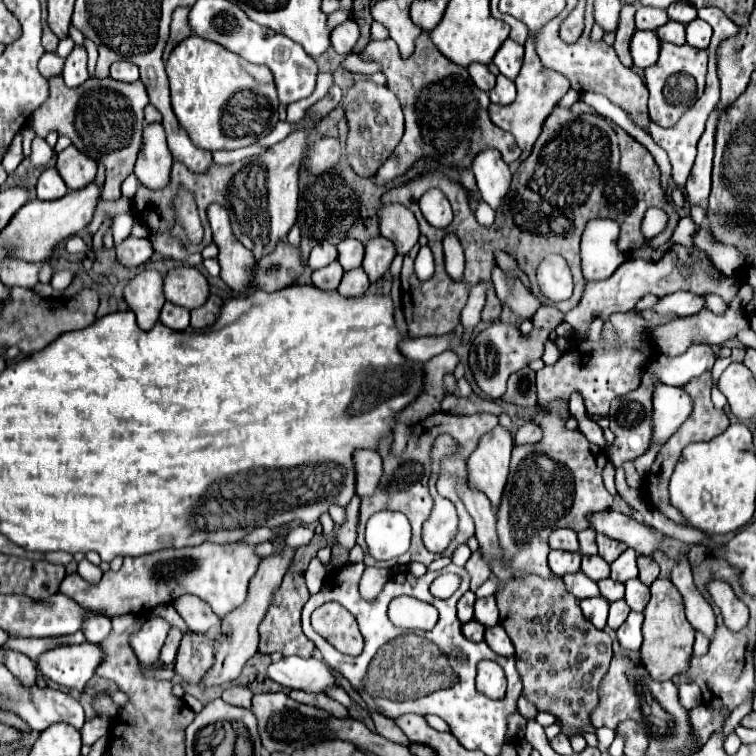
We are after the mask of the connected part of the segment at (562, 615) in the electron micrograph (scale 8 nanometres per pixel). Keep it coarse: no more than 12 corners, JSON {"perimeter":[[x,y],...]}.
{"perimeter":[[563,578],[497,584],[525,698],[591,726],[611,638]]}

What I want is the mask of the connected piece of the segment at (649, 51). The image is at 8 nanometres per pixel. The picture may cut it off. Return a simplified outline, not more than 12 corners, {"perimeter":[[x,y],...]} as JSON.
{"perimeter":[[637,30],[631,56],[637,68],[657,62],[661,40],[653,30]]}

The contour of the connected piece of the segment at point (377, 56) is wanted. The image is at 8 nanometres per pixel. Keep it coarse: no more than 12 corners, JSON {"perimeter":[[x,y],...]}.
{"perimeter":[[427,32],[409,58],[371,40],[405,134],[377,184],[421,156],[469,168],[487,146],[507,164],[515,138],[491,124],[487,92]]}

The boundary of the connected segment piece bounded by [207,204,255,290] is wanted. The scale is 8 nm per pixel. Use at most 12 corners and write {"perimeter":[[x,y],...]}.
{"perimeter":[[211,204],[221,280],[243,290],[255,258],[235,238],[229,214]]}

